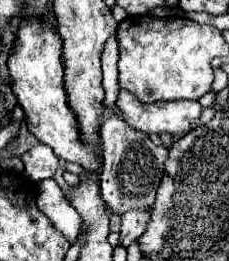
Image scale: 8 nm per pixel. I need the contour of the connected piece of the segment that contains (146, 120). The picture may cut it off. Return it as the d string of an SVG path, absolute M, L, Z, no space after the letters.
M122 88L118 92L118 108L130 128L146 134L186 134L202 112L200 102L192 100L144 104Z

